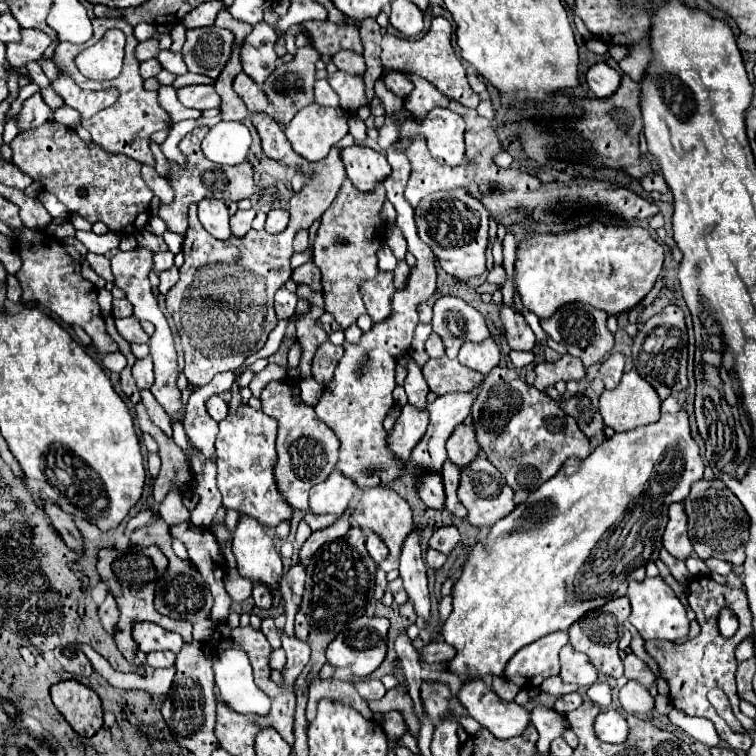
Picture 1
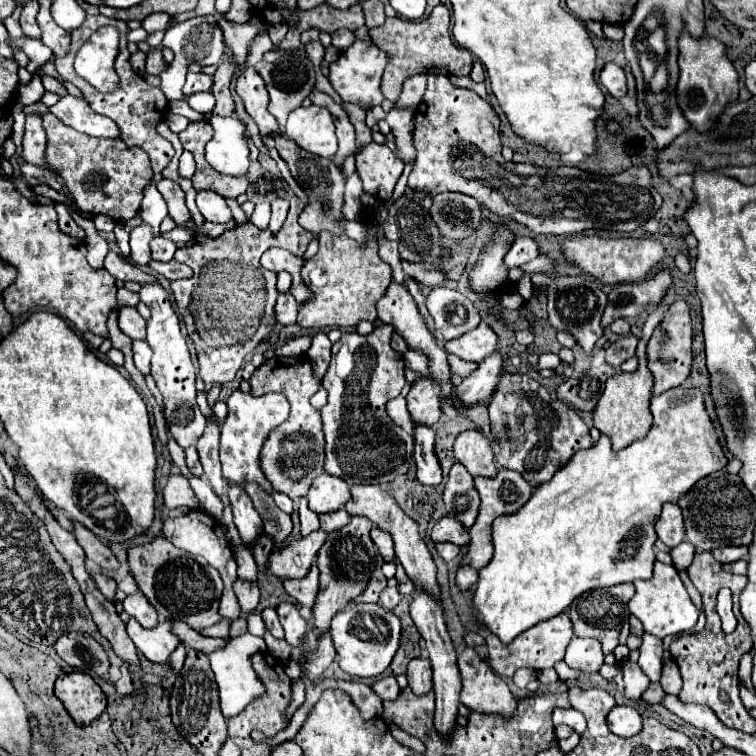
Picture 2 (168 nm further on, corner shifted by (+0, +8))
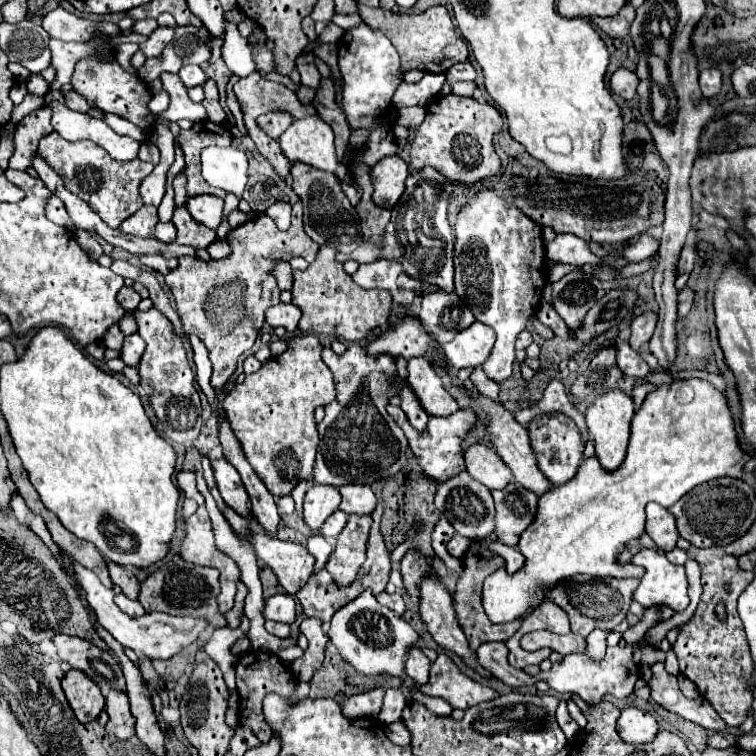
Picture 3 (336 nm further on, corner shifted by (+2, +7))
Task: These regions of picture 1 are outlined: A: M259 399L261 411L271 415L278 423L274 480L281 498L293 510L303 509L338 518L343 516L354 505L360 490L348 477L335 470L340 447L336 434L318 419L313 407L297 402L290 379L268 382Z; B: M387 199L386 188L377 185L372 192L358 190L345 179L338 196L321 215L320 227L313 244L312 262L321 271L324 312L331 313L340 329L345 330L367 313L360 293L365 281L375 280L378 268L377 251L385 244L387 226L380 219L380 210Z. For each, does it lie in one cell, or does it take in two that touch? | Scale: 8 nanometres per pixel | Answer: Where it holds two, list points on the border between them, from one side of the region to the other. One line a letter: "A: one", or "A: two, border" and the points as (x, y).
A: two, border (335, 470), (310, 489), (308, 492), (308, 510)
B: one

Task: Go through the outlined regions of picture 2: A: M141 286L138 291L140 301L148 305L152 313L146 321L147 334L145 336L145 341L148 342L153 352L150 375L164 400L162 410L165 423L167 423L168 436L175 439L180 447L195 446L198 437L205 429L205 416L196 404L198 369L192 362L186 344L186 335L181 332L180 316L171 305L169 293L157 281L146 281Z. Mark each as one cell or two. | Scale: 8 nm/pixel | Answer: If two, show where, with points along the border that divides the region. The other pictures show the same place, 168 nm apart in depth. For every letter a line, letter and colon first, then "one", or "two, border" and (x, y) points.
A: one

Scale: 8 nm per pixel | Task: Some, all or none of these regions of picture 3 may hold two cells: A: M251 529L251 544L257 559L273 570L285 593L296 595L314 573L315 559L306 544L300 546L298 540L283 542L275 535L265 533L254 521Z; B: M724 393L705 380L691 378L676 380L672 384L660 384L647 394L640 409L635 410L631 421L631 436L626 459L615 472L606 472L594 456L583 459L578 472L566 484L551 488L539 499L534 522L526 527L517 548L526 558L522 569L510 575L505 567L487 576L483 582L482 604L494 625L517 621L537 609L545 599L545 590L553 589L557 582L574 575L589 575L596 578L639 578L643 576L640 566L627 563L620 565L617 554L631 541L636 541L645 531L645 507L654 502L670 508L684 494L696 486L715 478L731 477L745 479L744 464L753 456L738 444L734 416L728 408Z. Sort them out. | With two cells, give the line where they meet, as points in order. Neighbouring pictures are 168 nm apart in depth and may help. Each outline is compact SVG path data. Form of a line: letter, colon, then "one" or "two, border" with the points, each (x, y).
A: one
B: one

